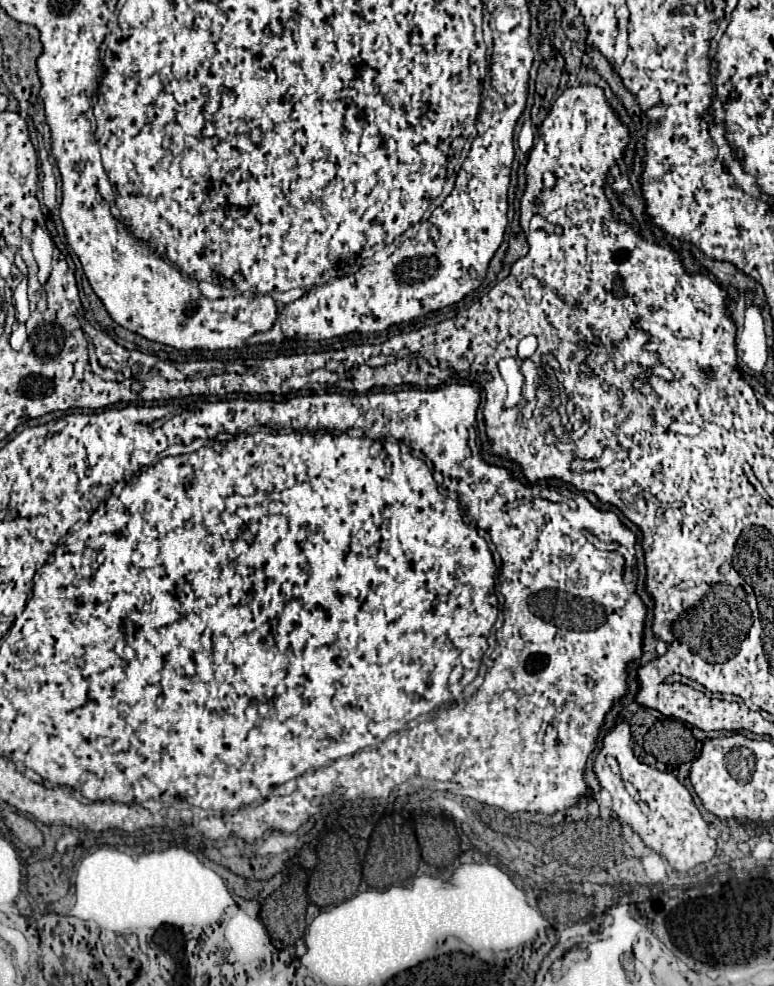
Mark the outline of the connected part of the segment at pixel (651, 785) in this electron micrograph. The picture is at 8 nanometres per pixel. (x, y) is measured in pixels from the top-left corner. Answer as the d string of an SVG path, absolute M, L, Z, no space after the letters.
M621 716L603 736L603 748L593 758L593 772L601 788L611 794L619 820L629 824L645 846L663 854L675 870L687 872L715 856L715 840L709 838L709 826L693 804L689 790L671 772L659 772L635 758L631 726Z

